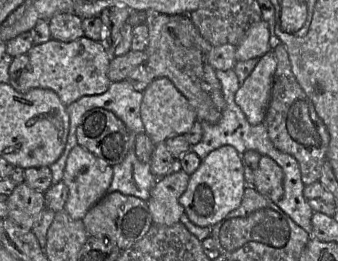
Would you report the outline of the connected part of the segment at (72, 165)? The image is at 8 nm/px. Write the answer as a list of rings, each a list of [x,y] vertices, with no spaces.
[[[79,144],[69,153],[62,181],[67,185],[68,197],[64,210],[74,220],[82,220],[88,210],[107,192],[113,177],[113,168]]]

